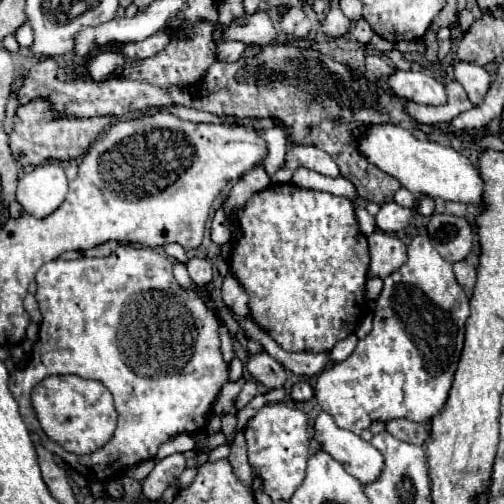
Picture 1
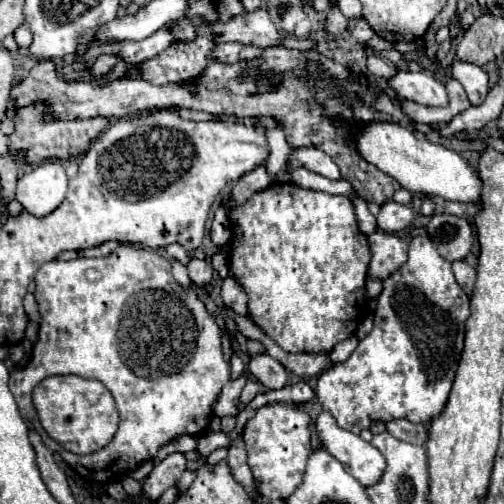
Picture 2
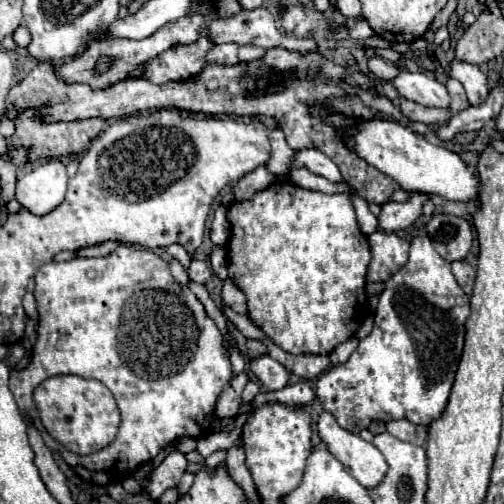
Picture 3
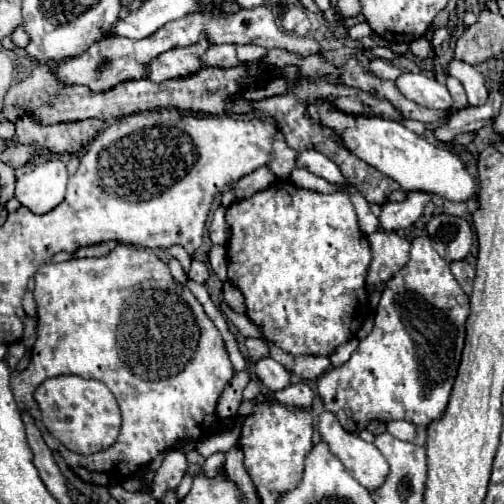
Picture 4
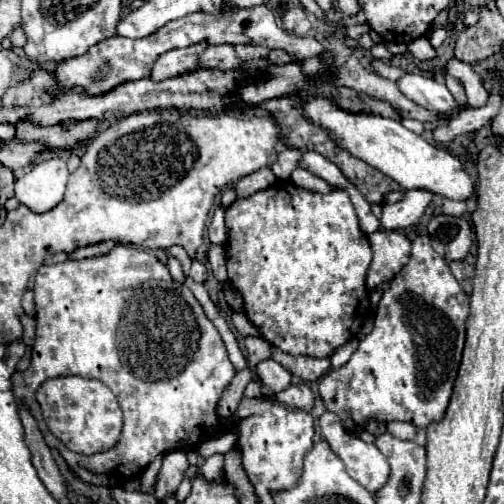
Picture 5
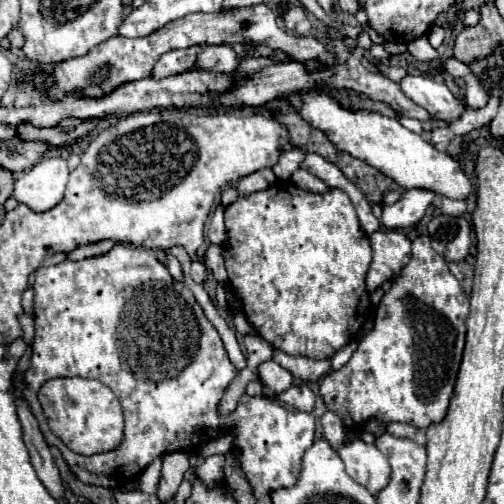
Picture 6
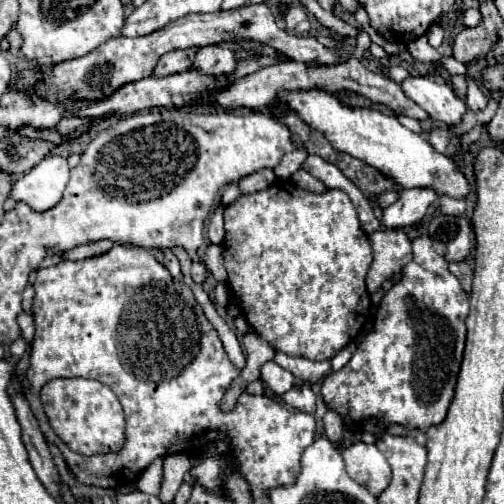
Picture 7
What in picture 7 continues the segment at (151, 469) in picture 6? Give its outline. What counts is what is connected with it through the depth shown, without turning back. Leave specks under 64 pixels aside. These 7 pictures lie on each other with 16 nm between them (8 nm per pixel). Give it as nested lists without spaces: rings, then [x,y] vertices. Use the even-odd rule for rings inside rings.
[[[157,458],[142,472],[140,480],[136,482],[136,488],[144,494],[154,494],[158,496],[160,494],[160,488],[162,488],[162,482],[164,482],[164,470],[163,458]]]

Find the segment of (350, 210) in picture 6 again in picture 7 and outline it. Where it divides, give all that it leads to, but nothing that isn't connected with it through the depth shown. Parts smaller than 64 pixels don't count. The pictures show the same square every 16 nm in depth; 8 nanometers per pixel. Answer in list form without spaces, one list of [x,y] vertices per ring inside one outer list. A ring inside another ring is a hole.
[[[276,180],[270,188],[262,190],[262,192],[254,192],[254,194],[246,194],[240,196],[236,202],[232,202],[230,206],[224,208],[224,224],[226,224],[226,238],[222,242],[222,258],[224,258],[224,268],[228,272],[228,290],[232,296],[232,302],[238,304],[242,316],[246,318],[246,322],[250,324],[250,328],[264,338],[274,350],[284,352],[288,356],[302,356],[308,360],[332,360],[344,346],[348,346],[354,336],[362,330],[362,326],[366,324],[368,316],[370,316],[370,294],[366,290],[366,272],[372,264],[372,246],[368,236],[364,234],[356,208],[352,204],[352,200],[348,198],[346,192],[342,190],[326,190],[322,194],[314,194],[308,190],[302,190],[300,186],[292,184],[292,180]]]

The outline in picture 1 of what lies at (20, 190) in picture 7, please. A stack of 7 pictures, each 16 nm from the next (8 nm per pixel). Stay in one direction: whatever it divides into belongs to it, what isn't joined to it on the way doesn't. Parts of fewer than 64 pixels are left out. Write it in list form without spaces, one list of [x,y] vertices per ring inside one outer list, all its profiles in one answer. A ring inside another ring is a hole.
[[[48,160],[20,178],[16,200],[22,204],[24,212],[44,218],[64,202],[66,190],[68,178],[62,164],[58,160]]]

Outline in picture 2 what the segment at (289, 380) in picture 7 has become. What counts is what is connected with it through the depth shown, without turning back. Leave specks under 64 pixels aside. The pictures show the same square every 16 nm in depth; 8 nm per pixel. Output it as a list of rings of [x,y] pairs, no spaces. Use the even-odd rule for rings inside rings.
[[[260,354],[250,358],[248,362],[248,370],[250,374],[256,376],[258,382],[262,382],[268,390],[280,390],[286,386],[288,382],[288,372],[284,370],[284,366],[280,362],[276,362],[274,358],[270,358],[268,354]]]

